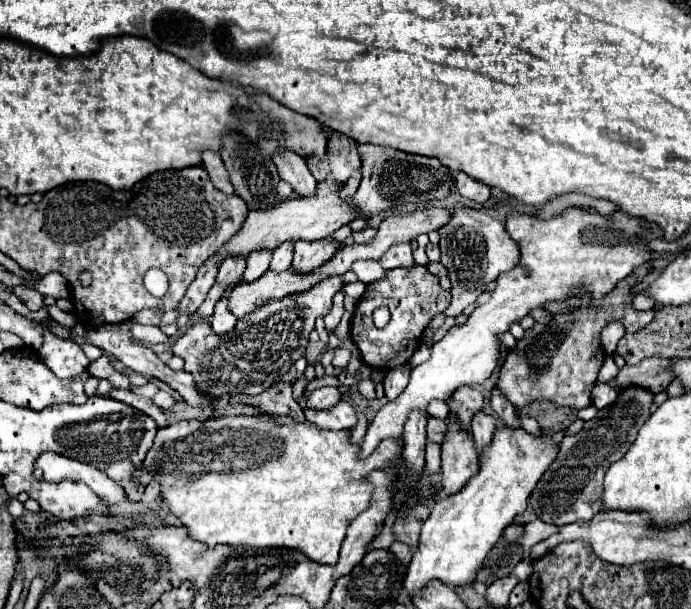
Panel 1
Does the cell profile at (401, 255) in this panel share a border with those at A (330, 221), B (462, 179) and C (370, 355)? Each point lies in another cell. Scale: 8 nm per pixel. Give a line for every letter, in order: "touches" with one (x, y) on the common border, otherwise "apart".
A: apart
B: apart
C: touches (402, 267)

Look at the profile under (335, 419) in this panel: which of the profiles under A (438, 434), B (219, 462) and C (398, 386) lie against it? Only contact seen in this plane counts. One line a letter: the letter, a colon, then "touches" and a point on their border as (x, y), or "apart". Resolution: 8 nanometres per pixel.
A: apart
B: touches (326, 428)
C: apart

